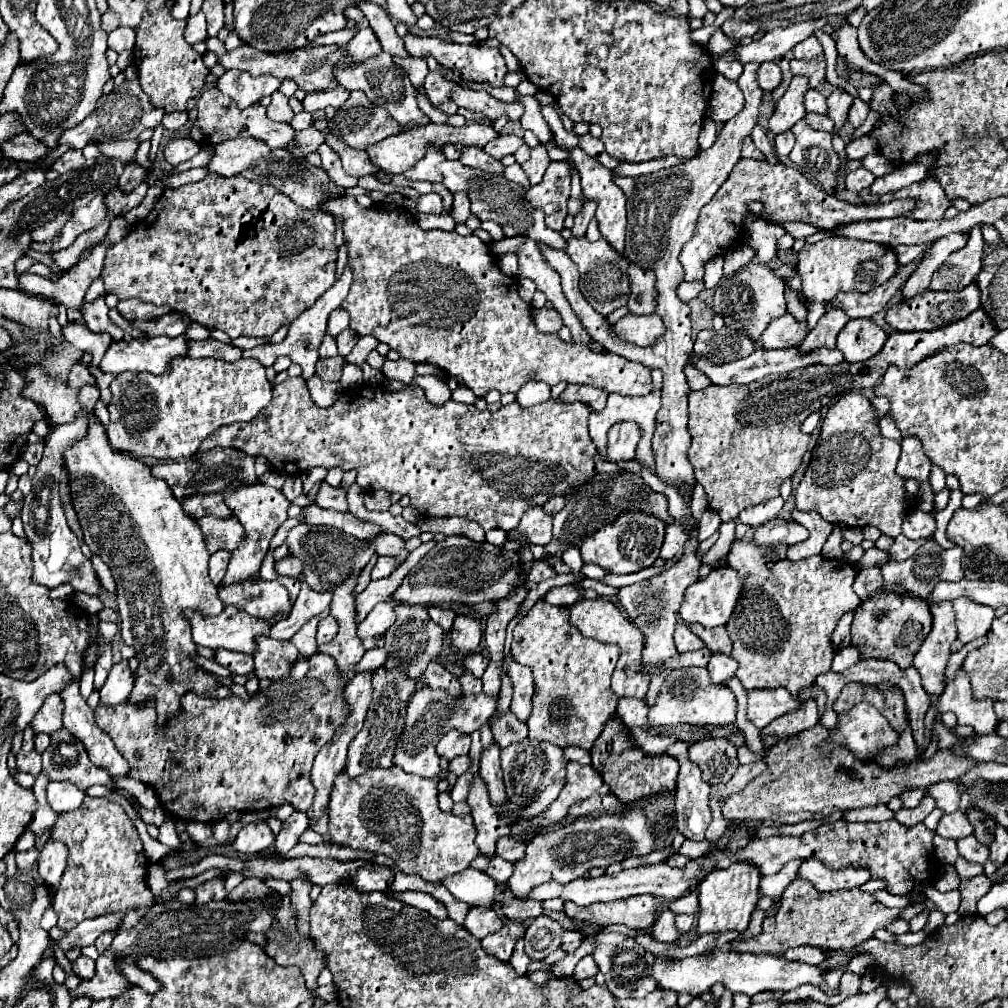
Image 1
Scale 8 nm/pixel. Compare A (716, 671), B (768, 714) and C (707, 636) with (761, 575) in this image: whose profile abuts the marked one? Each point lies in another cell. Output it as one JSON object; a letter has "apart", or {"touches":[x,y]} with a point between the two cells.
{"A":{"touches":[736,661]},"B":{"touches":[776,687]},"C":{"touches":[730,639]}}

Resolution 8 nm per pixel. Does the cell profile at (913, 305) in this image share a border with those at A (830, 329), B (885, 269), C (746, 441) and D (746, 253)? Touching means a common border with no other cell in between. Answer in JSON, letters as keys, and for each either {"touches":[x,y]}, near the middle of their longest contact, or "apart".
{"A":"apart","B":"apart","C":{"touches":[938,328]},"D":"apart"}

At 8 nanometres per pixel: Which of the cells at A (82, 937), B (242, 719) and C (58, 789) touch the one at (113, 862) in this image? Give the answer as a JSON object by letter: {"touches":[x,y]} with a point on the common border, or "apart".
{"A":{"touches":[99,916]},"B":"apart","C":{"touches":[74,808]}}

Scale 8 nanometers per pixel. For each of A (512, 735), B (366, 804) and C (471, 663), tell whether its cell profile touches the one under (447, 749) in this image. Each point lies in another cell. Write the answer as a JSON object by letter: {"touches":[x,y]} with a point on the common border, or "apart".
{"A":"apart","B":"apart","C":"apart"}

